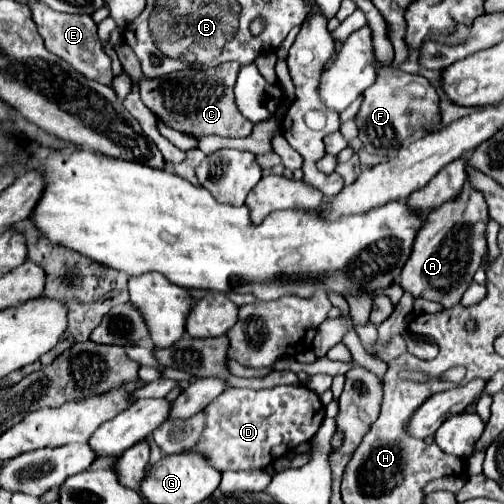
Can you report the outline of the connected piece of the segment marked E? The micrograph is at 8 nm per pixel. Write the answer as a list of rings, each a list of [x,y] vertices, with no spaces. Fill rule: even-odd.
[[[36,1],[30,3],[28,7],[32,9],[32,17],[34,17],[34,21],[38,25],[38,31],[44,37],[44,43],[46,43],[50,53],[66,59],[76,71],[80,71],[88,79],[94,79],[94,81],[98,81],[102,85],[110,85],[112,83],[110,57],[102,49],[102,43],[100,43],[98,33],[96,33],[96,23],[92,21],[90,15],[56,13],[56,11],[52,11],[52,9],[44,7],[42,3],[36,3]]]

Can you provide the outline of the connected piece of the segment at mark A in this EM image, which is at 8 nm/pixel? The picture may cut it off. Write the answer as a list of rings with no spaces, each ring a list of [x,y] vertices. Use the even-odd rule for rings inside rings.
[[[468,183],[456,201],[448,201],[442,207],[428,213],[426,223],[420,227],[412,253],[402,269],[400,285],[416,297],[424,297],[440,303],[442,307],[454,307],[460,303],[472,275],[480,267],[482,255],[486,251],[486,221],[488,208],[481,192],[472,189]]]

